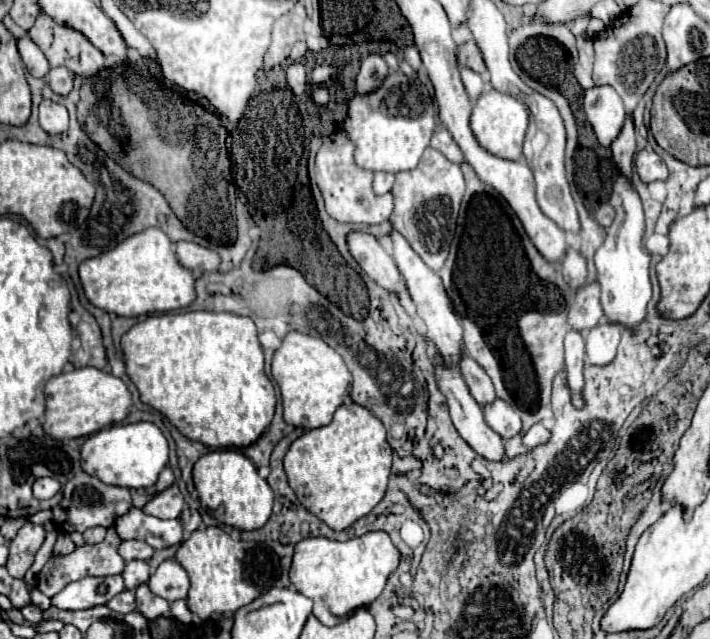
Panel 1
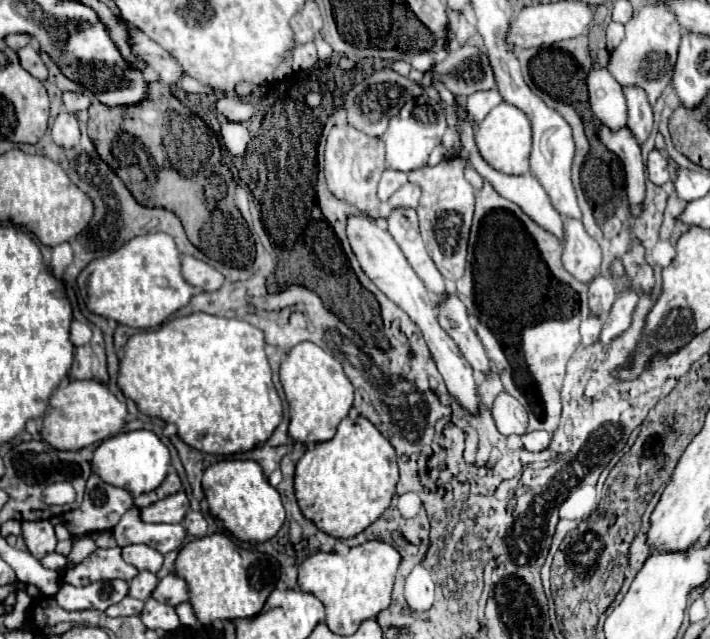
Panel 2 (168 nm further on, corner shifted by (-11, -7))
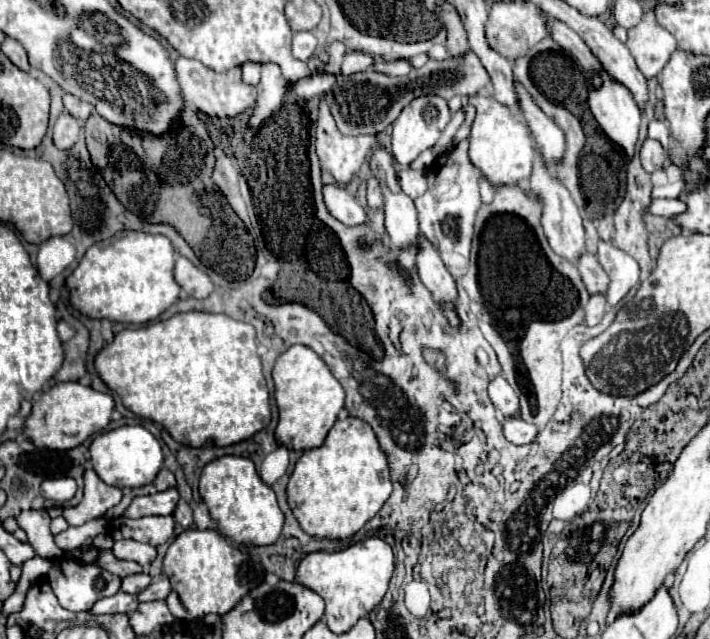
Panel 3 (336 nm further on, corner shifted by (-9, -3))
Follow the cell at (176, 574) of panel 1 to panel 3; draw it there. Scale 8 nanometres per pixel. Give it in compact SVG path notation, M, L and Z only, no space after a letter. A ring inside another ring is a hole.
M161 576L157 580L153 580L149 584L149 588L145 588L141 594L139 594L139 602L149 602L149 600L165 600L171 592L171 582L167 576Z

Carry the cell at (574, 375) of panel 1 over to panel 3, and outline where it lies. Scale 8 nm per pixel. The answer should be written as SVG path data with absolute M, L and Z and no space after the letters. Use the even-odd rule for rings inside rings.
M595 294L595 296L591 296L589 302L587 302L587 306L585 306L585 322L587 322L587 326L595 326L595 324L599 324L605 312L607 312L605 296L603 296L603 294Z

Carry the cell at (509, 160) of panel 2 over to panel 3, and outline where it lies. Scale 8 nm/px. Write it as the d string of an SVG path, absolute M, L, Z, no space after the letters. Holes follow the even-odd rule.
M471 96L471 104L477 108L477 120L473 122L471 136L469 136L469 156L471 162L481 170L481 174L495 186L499 184L515 184L523 178L531 176L533 170L533 140L529 136L529 128L525 122L509 112L505 104L485 98L485 96Z

